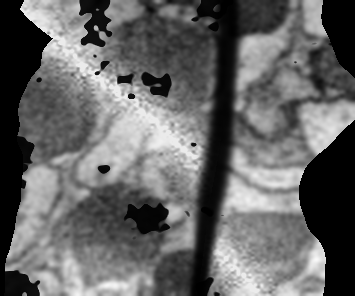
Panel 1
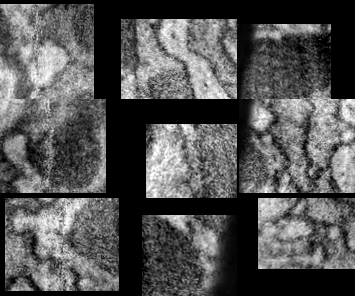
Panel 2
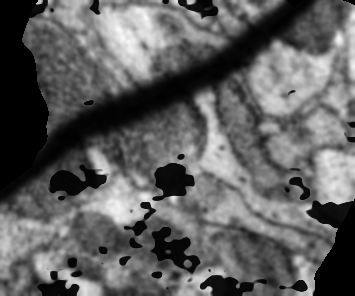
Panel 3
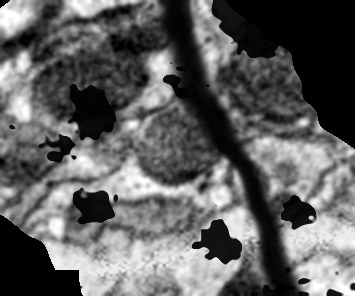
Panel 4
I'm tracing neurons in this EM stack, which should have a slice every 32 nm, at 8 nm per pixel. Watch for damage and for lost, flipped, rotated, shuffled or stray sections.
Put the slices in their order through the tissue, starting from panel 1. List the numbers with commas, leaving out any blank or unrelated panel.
1, 2, 3, 4

